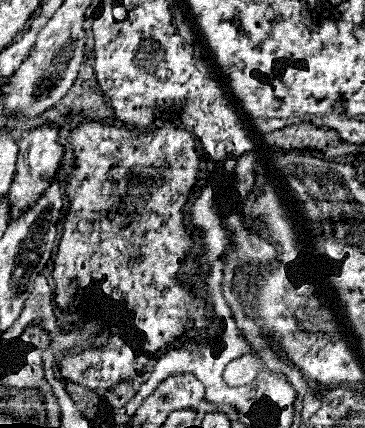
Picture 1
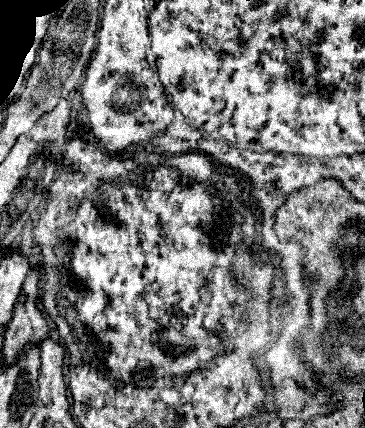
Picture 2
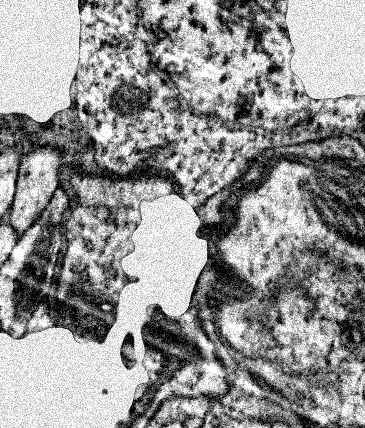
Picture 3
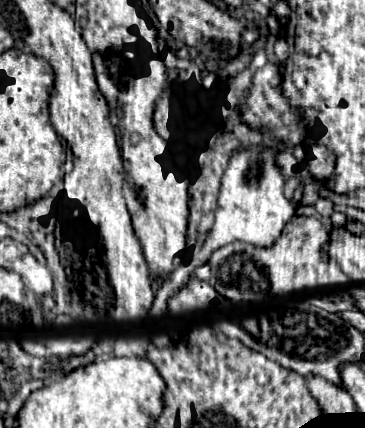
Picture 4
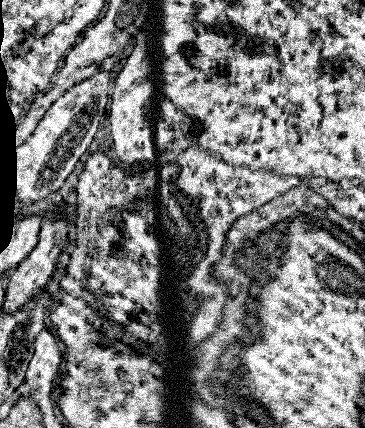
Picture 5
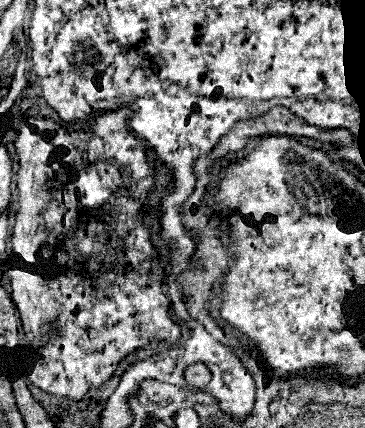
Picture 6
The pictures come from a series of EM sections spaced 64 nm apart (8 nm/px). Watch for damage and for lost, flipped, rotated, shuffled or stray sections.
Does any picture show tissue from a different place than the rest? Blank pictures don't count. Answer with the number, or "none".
4

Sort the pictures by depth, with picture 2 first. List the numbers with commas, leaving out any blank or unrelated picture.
2, 5, 6, 1, 3

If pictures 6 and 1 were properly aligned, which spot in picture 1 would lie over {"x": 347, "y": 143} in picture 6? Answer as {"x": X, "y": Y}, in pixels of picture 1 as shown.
{"x": 360, "y": 166}

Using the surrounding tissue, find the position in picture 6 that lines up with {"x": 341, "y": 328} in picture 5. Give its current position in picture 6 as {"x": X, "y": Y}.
{"x": 323, "y": 249}

